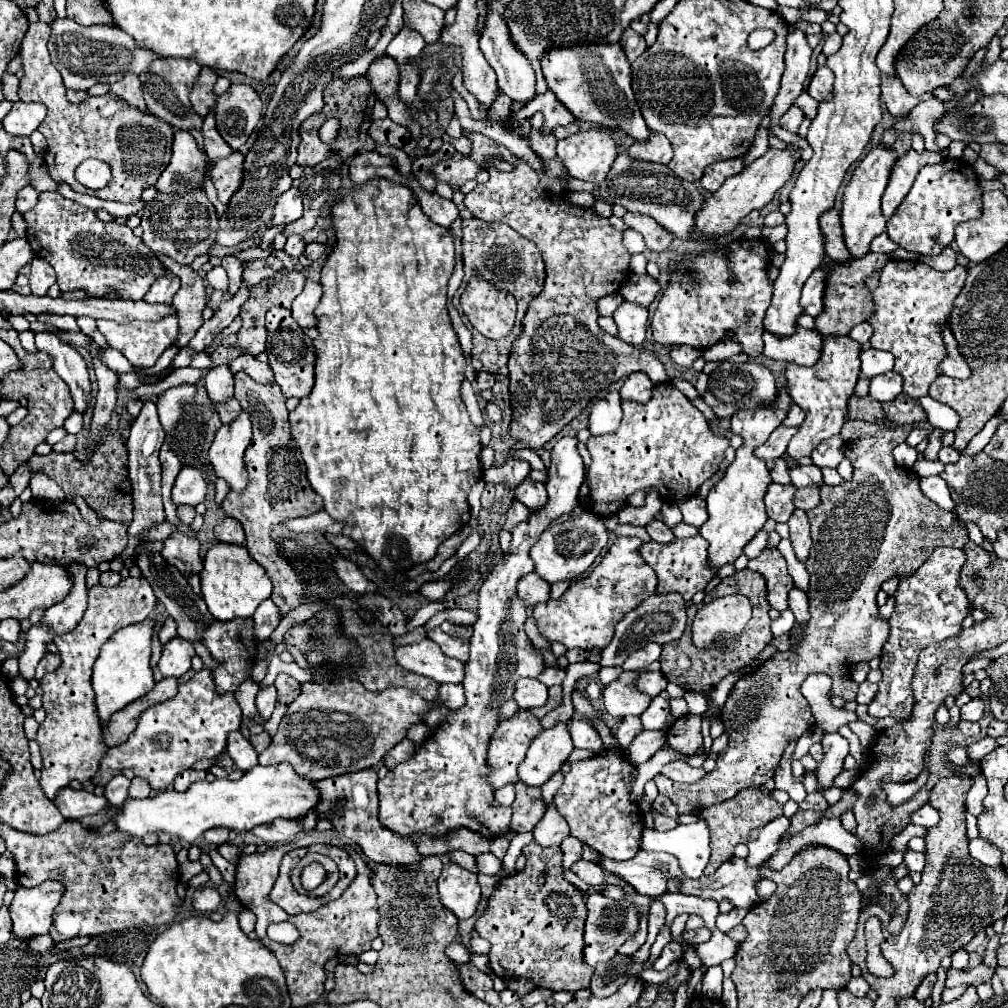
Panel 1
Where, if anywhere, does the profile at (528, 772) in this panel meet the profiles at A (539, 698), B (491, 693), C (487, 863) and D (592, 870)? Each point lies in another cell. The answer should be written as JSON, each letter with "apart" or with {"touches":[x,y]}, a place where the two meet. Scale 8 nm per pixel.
{"A":"apart","B":"apart","C":"apart","D":"apart"}

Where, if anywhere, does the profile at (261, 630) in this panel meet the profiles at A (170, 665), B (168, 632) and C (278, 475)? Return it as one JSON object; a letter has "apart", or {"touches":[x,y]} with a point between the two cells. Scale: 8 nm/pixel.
{"A":"apart","B":"apart","C":{"touches":[274,603]}}

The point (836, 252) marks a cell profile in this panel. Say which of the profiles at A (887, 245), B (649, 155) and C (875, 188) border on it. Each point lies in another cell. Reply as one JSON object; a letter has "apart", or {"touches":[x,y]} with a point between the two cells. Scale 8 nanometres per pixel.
{"A":"apart","B":"apart","C":{"touches":[843,236]}}

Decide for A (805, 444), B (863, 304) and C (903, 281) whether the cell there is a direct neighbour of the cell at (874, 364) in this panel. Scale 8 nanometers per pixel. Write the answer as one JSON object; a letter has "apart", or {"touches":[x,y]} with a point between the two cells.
{"A":{"touches":[860,362]},"B":"apart","C":{"touches":[886,351]}}

